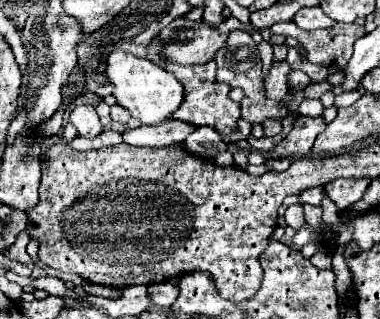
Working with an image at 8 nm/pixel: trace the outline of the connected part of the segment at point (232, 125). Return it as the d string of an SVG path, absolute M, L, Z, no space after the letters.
M156 35L154 41L148 43L148 51L146 51L148 61L150 63L156 63L158 67L168 69L168 73L172 73L184 85L184 103L180 105L180 109L176 111L176 115L170 115L170 119L178 119L178 121L190 123L194 127L208 125L208 127L216 129L222 135L234 133L238 129L238 121L240 121L240 103L230 101L230 97L228 97L228 93L230 93L228 85L226 83L220 83L216 79L216 63L214 61L208 61L208 63L202 63L202 65L196 65L196 67L176 65L172 61L166 61L160 55L160 47L162 47L162 39Z

